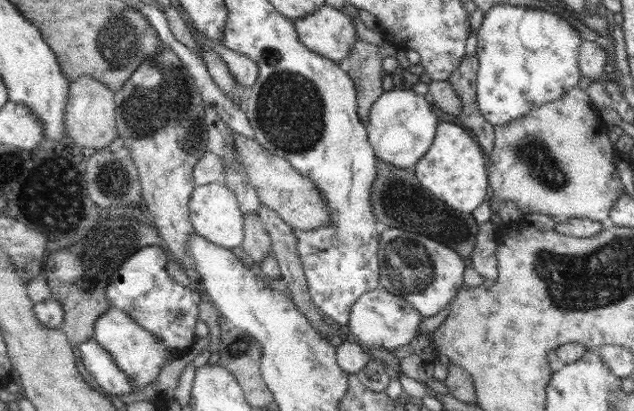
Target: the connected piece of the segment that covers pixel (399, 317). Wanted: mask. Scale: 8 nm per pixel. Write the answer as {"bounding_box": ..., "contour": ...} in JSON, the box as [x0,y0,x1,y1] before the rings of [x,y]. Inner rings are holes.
{"bounding_box":[348,287,424,351],"contour":[[[379,287],[374,291],[365,293],[354,304],[348,327],[352,335],[366,347],[371,345],[375,348],[382,347],[394,351],[398,347],[414,341],[423,317],[424,315],[407,299]]]}

